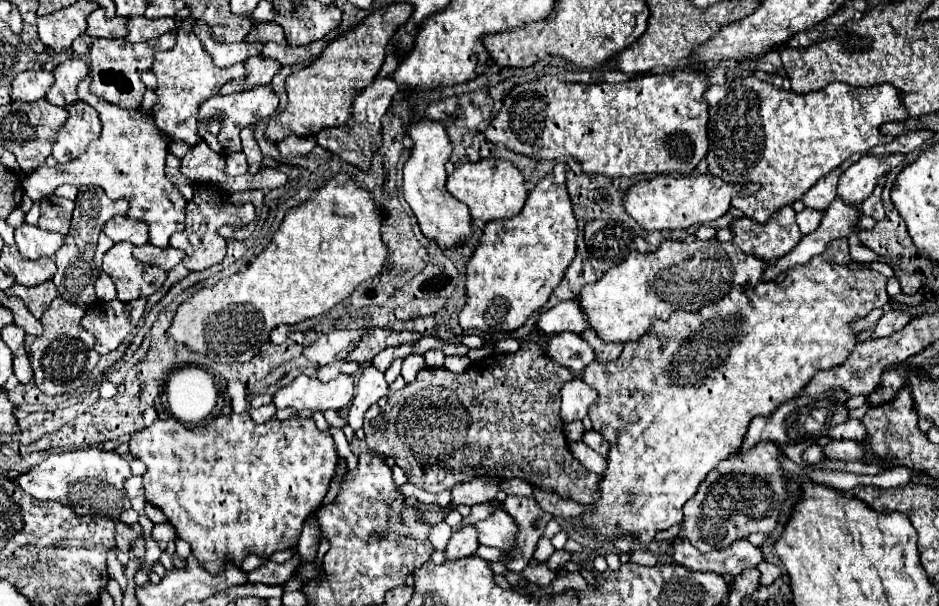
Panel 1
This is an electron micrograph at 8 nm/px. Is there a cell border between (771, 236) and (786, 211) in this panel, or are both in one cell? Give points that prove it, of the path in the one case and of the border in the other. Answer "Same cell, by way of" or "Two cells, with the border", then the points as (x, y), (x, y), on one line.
Same cell, by way of (773, 226)

